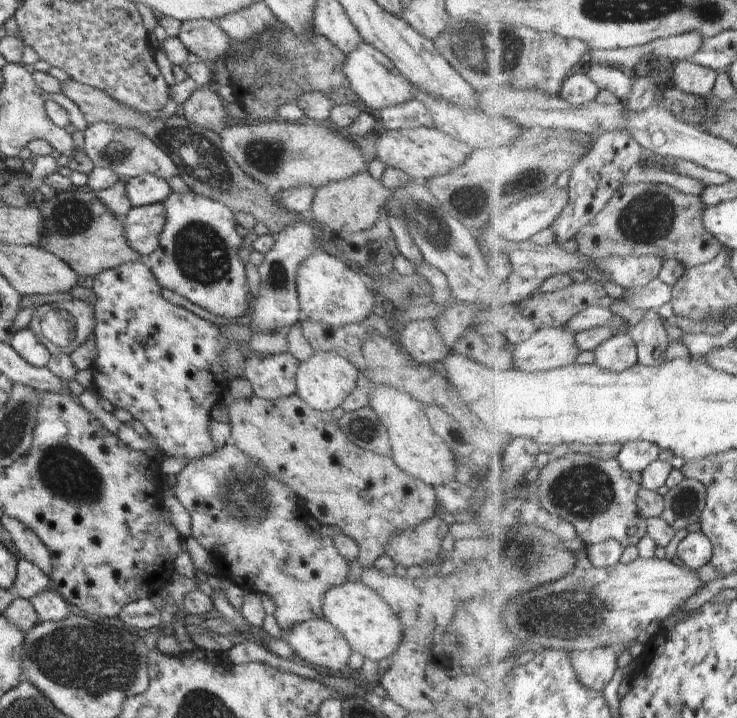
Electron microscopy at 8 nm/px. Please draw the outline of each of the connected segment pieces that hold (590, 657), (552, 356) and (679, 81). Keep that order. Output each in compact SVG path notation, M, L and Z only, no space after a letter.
M612 647L572 651L571 661L580 680L597 691L603 691L612 682L612 678L616 676L616 668L619 668L618 656Z
M554 327L538 330L534 333L534 336L531 336L515 349L511 349L510 352L516 358L515 366L525 371L538 372L551 371L574 364L580 358L582 350L573 330L570 330L568 327Z
M692 60L675 64L673 74L672 84L678 85L684 92L704 98L712 96L720 75L715 68Z

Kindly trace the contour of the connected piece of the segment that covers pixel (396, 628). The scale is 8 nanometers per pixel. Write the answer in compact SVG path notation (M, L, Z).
M346 581L343 585L332 587L323 598L323 618L333 624L353 652L362 654L368 660L376 661L392 657L403 639L403 624L392 612L389 604L364 583Z

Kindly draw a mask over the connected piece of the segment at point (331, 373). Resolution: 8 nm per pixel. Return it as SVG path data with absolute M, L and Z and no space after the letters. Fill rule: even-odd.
M328 351L315 352L311 357L299 363L296 374L297 395L310 408L317 411L331 412L347 399L347 396L358 386L359 370L344 357Z

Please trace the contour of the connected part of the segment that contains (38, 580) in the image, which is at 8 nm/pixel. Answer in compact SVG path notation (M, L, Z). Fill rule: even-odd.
M22 558L17 561L17 575L14 579L15 596L30 600L44 589L51 580L30 561Z

